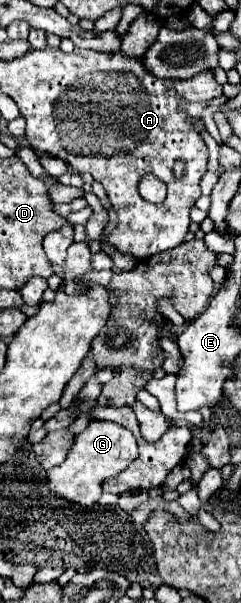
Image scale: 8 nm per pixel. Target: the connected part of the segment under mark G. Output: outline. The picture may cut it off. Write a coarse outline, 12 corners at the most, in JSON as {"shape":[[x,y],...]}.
{"shape":[[91,421],[49,491],[89,509],[139,455],[131,431]]}

